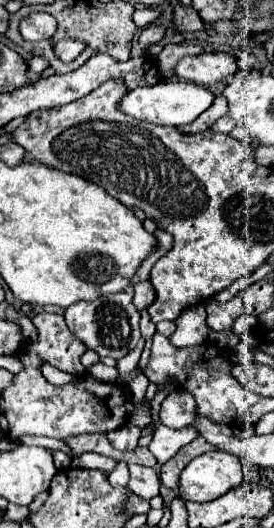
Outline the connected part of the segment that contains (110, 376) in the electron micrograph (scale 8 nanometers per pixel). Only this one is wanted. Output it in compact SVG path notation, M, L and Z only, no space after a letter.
M101 362L96 363L90 368L90 373L104 383L113 383L118 378L116 367L106 366Z

